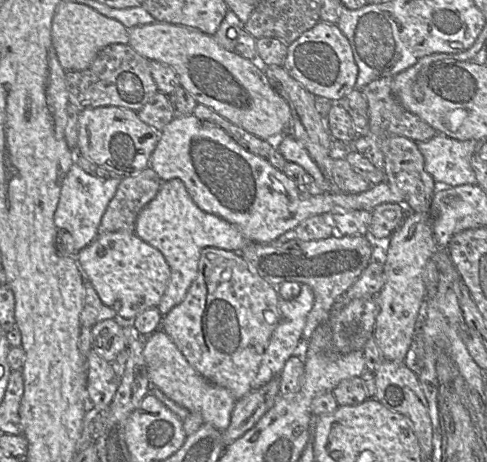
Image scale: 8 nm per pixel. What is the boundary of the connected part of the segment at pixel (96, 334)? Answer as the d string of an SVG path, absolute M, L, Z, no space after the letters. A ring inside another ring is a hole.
M106 319L92 327L92 349L107 362L114 361L126 349L122 319Z

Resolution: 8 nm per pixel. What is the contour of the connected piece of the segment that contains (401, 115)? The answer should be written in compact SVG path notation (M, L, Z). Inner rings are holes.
M392 76L374 80L364 86L361 91L368 103L369 132L364 136L357 136L352 144L354 150L366 157L375 167L385 167L384 155L380 143L390 136L403 136L415 142L424 142L433 138L437 131L415 114L406 110L392 92Z

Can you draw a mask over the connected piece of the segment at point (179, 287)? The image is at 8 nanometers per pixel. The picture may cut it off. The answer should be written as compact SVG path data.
M172 179L162 183L154 199L138 215L136 235L158 249L170 267L170 279L158 305L162 316L167 315L185 298L198 274L201 252L206 247L216 247L239 252L248 243L242 232L223 218L201 210L189 195L184 183Z

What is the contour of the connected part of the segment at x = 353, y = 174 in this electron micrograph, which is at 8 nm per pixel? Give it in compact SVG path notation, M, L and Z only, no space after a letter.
M327 157L324 159L324 169L326 178L334 189L341 192L361 193L372 187L372 184L359 175L344 157Z

